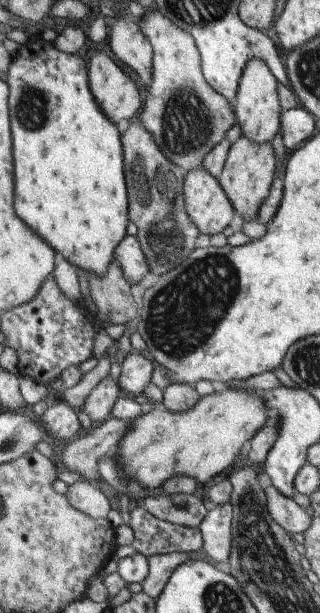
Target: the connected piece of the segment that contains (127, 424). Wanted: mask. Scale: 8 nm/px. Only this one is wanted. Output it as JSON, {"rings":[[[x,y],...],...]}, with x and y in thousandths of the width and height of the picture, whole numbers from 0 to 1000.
{"rings":[[[347,680],[313,698],[259,706],[250,715],[191,729],[188,750],[219,768],[263,777],[291,790],[325,790],[309,772],[306,755],[338,739],[331,732],[359,731],[413,701],[416,685],[372,685]]]}

